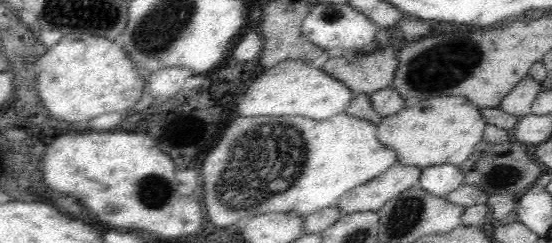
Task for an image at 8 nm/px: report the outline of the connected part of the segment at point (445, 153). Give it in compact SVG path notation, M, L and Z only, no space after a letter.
M441 96L420 100L411 108L383 117L376 135L381 145L395 150L399 164L421 169L439 164L458 166L471 156L479 142L484 141L485 125L480 107L476 104L462 96Z

